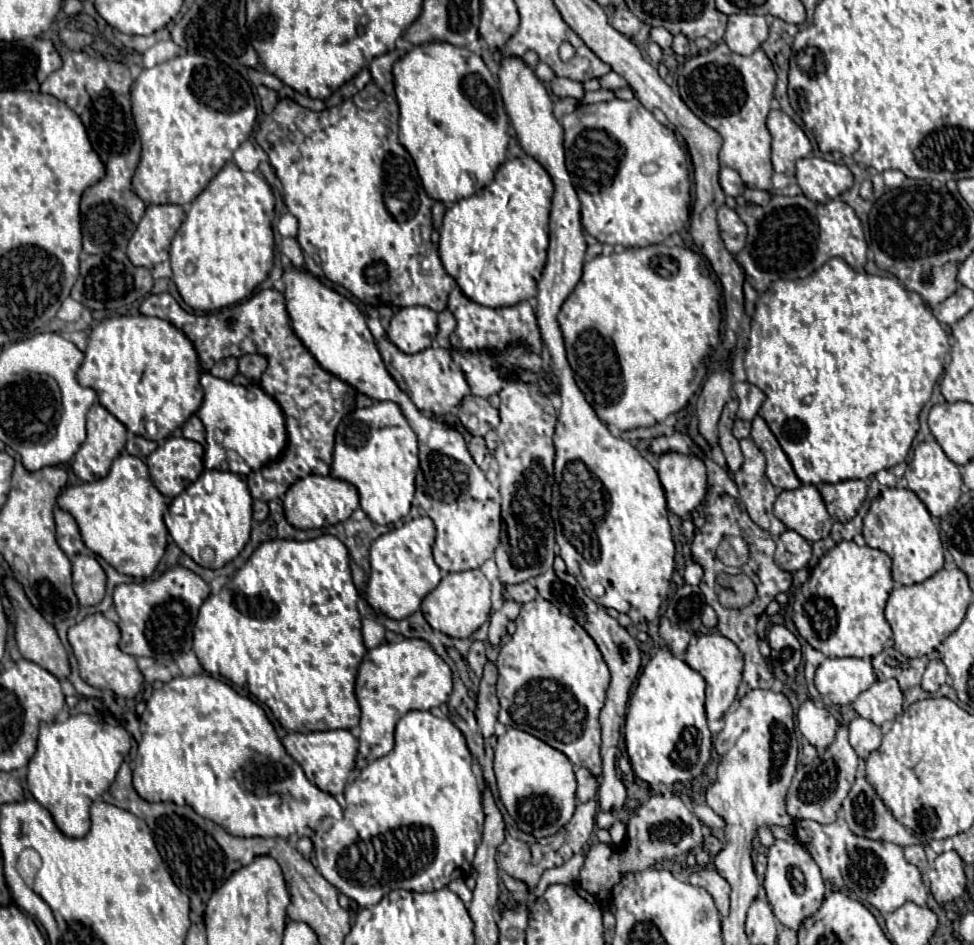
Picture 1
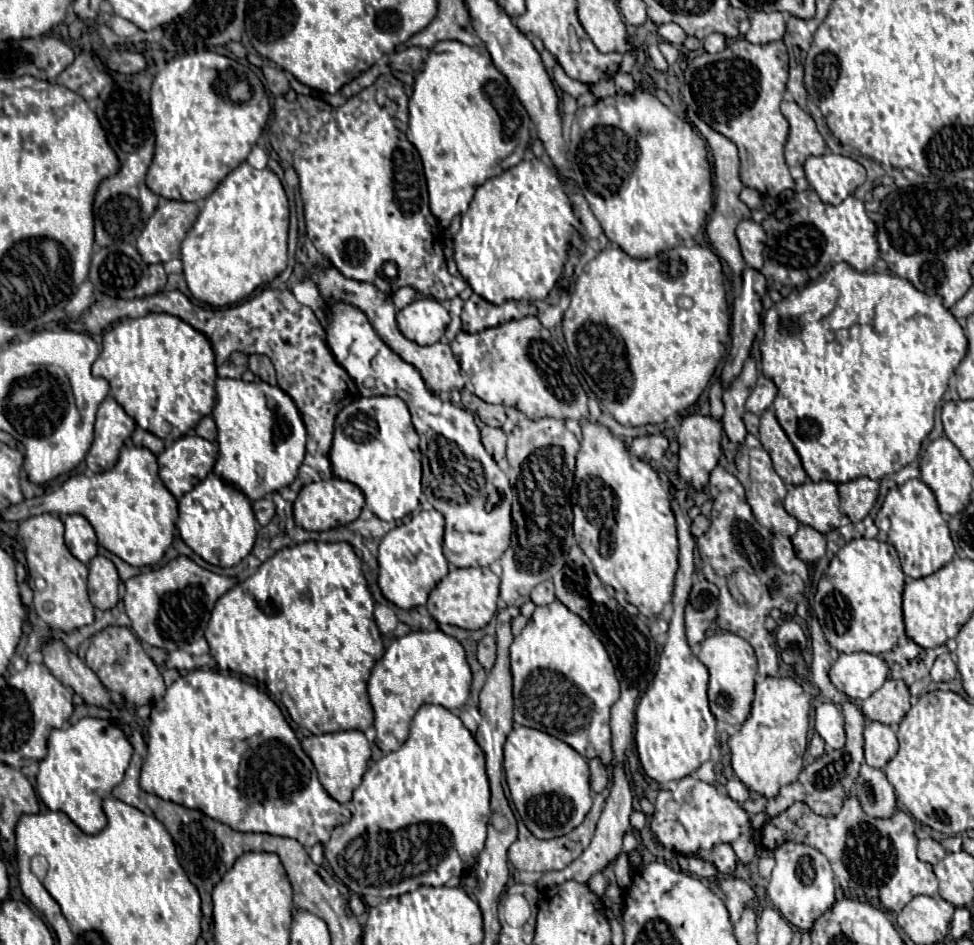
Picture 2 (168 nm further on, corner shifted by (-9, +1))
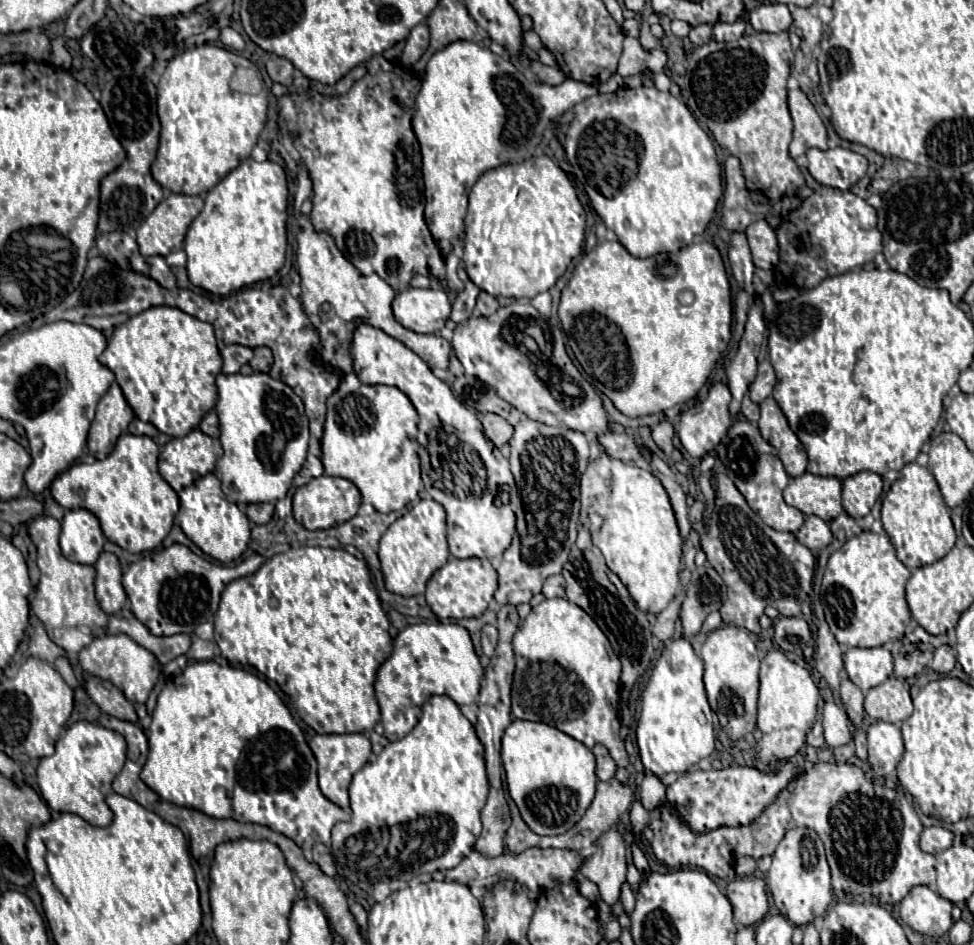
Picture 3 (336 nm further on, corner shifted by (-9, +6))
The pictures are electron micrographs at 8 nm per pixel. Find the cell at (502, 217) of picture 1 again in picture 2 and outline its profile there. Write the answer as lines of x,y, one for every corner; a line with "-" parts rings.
537,158
523,160
477,188
469,209
461,216
461,230
455,236
455,262
473,292
491,304
503,304
507,300
545,300
563,274
577,226
579,220
555,170

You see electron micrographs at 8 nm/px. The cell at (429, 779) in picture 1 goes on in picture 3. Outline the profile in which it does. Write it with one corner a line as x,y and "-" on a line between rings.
433,695
423,703
421,711
423,715
409,735
401,741
389,743
381,755
355,773
349,787
353,817
335,825
331,833
331,853
335,861
349,867
359,881
369,879
369,883
391,883
395,873
397,881
411,881
423,873
453,869
473,851
481,833
479,813
489,793
483,745
477,739
473,725
461,715
459,707
449,697

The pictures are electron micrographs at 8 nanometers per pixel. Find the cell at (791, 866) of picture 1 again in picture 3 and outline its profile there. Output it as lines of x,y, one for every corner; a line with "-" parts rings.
793,829
791,833
787,833
787,837
783,837
777,851
773,853
773,865
767,873
767,887
771,895
775,895
775,905
781,915
797,927
813,923
827,911
833,899
831,871
817,833
813,833
811,829

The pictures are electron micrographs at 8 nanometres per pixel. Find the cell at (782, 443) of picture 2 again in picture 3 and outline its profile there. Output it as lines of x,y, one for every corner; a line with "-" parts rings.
767,397
761,403
761,419
759,431
763,439
767,439
779,453
779,459
789,477
799,477
807,469
807,453
795,433
789,429
785,415
773,397

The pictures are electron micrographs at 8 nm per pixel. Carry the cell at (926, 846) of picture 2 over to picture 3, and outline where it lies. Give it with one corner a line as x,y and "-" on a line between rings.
927,827
921,833
921,843
919,845
925,853
935,855
935,853
947,849
951,843
953,843
953,833
951,831
943,829
943,827

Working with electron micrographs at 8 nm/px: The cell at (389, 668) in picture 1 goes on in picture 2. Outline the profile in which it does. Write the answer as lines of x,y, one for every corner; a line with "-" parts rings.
441,630
409,632
395,638
383,658
373,666
369,678
369,698
375,710
377,746
387,754
399,750
409,736
409,724
423,704
441,704
447,710
459,710
467,704
471,692
471,668
463,646

